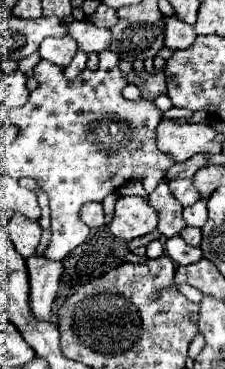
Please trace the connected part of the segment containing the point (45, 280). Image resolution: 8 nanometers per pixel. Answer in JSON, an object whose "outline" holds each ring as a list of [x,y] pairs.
{"outline":[[[36,257],[26,259],[28,275],[30,275],[30,305],[32,313],[40,319],[50,319],[52,303],[56,299],[56,291],[60,285],[62,263],[36,263]]]}

